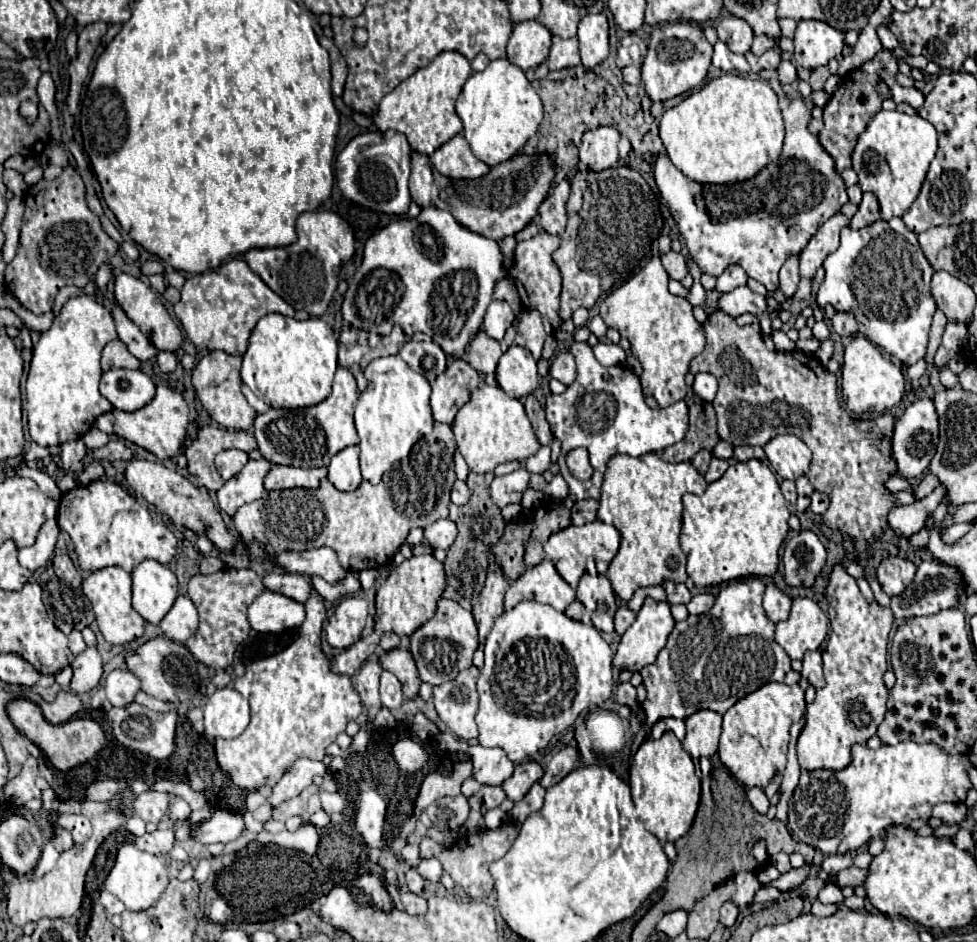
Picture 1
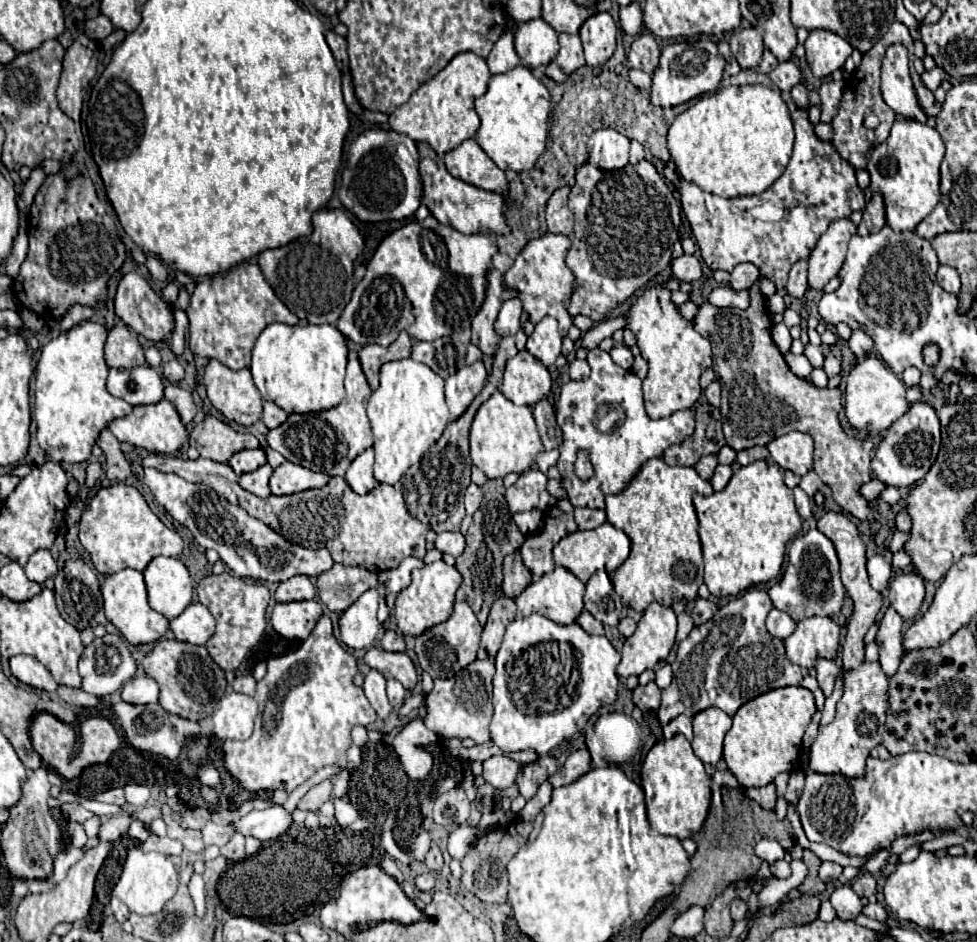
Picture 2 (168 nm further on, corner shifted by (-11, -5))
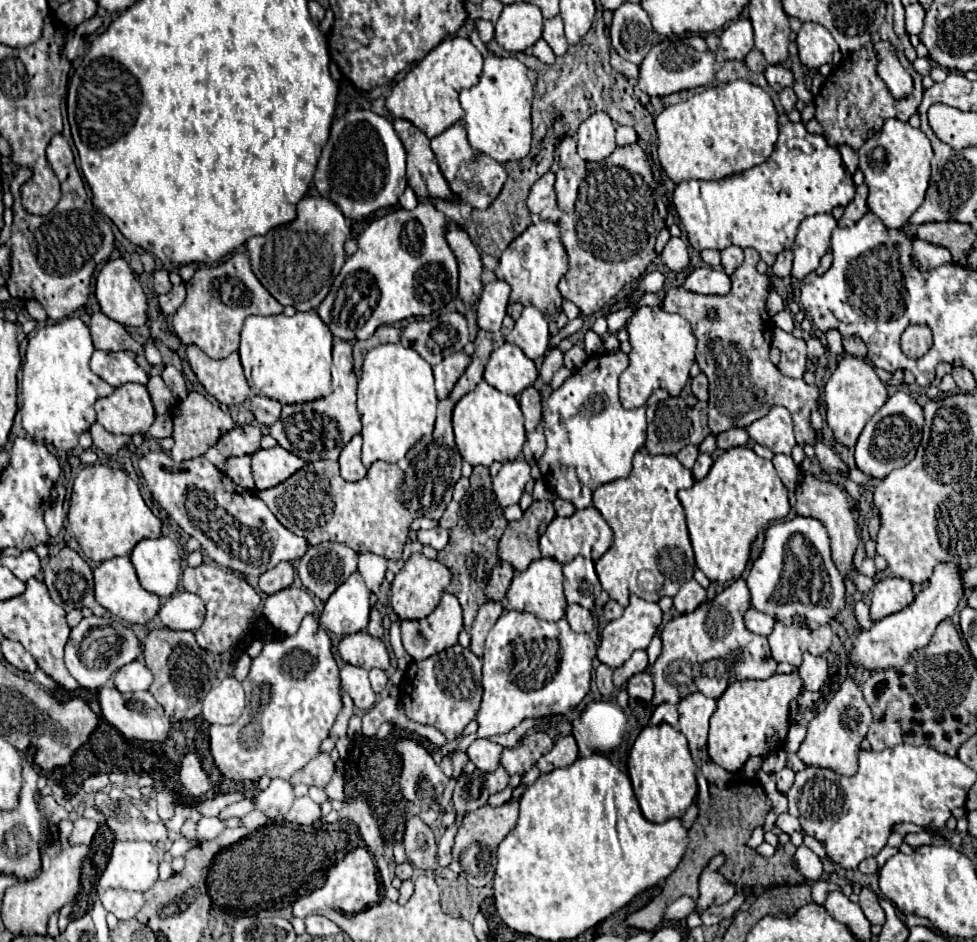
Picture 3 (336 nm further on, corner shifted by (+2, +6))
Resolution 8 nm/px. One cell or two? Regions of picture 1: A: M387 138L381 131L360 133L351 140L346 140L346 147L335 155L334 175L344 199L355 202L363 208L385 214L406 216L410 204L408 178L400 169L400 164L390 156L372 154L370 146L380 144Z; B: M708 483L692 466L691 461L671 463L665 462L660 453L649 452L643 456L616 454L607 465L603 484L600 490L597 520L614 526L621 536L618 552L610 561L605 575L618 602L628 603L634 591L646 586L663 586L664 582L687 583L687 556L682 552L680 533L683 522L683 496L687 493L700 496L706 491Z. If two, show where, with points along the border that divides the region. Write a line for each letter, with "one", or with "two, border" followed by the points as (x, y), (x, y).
A: one
B: one

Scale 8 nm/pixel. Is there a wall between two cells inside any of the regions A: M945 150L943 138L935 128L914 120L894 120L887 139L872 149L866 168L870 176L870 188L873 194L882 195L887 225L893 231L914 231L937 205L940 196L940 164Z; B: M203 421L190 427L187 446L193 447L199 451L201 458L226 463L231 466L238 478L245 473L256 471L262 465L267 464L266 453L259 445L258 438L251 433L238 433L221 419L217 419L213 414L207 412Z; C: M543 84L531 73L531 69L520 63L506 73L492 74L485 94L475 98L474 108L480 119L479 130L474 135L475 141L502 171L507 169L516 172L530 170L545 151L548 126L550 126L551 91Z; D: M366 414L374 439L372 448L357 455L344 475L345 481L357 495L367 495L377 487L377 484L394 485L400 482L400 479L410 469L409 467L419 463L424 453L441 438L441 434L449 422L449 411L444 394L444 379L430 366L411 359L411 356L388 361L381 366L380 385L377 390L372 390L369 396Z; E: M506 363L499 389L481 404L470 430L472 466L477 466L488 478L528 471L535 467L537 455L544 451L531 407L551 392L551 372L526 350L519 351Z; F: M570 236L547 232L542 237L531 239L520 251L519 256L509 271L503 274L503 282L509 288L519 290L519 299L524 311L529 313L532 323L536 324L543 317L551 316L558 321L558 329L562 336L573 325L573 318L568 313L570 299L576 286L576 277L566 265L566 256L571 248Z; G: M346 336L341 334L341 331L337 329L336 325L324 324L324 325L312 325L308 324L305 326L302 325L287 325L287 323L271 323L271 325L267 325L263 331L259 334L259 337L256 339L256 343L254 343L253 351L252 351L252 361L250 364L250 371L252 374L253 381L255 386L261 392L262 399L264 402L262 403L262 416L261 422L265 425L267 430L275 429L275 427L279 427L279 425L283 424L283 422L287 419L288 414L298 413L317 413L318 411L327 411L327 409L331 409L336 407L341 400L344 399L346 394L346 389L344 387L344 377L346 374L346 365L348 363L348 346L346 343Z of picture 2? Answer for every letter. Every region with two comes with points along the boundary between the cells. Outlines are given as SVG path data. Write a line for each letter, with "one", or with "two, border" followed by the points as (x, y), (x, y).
A: one
B: two, border (260, 448), (239, 450), (228, 459), (228, 463)
C: one
D: two, border (372, 448), (372, 470), (374, 479), (378, 483)
E: two, border (498, 389), (513, 403), (530, 407)
F: one
G: two, border (264, 400), (268, 399), (274, 402), (287, 414)

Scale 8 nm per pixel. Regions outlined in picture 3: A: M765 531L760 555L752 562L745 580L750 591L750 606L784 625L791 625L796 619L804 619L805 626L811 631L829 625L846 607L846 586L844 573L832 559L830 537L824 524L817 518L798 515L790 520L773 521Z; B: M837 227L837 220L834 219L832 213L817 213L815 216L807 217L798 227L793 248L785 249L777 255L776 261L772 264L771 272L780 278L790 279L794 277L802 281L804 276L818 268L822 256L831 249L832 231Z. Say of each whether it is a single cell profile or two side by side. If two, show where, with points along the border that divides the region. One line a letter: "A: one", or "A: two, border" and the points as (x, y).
A: one
B: two, border (791, 248), (792, 262), (791, 276)

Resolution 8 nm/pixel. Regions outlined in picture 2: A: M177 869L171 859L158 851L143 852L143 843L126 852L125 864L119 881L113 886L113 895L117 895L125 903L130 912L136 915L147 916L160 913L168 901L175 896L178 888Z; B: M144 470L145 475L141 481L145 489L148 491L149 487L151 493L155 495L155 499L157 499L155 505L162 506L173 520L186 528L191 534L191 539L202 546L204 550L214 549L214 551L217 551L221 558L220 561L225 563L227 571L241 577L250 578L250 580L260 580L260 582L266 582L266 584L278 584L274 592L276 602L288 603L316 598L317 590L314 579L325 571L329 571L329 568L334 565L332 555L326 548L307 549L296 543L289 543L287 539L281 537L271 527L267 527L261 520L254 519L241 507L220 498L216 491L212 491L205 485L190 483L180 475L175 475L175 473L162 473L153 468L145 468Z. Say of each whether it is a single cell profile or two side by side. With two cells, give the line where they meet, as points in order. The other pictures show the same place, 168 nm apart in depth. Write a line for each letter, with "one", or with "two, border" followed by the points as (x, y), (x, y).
A: one
B: two, border (313, 580), (305, 574), (297, 574), (282, 580), (278, 584)

